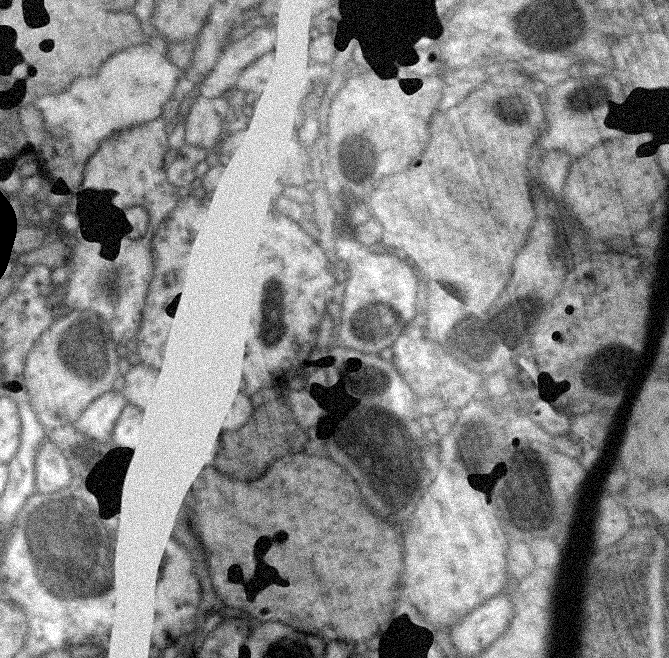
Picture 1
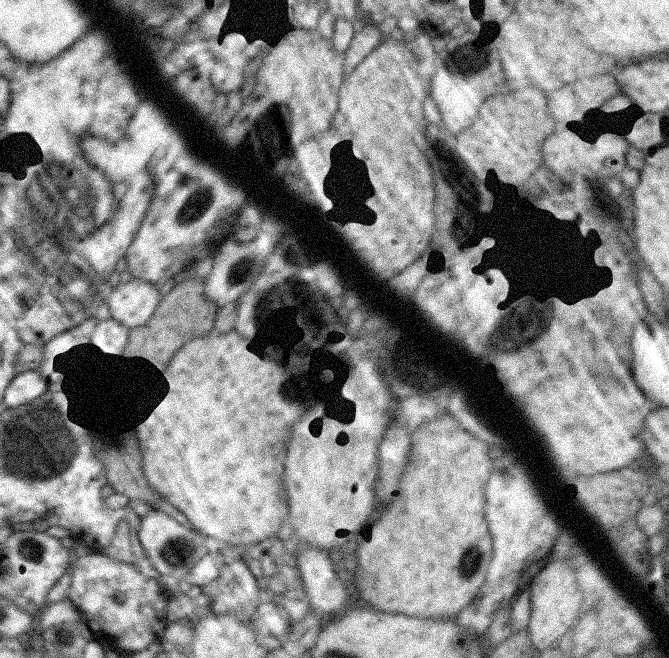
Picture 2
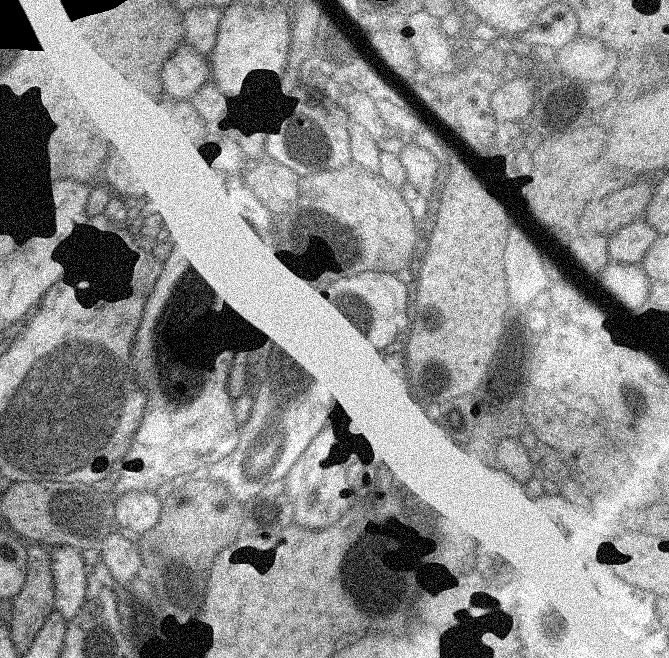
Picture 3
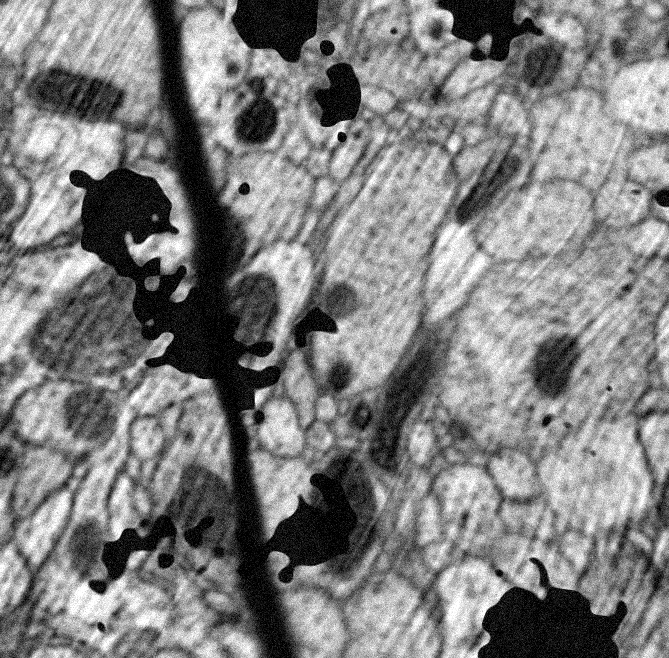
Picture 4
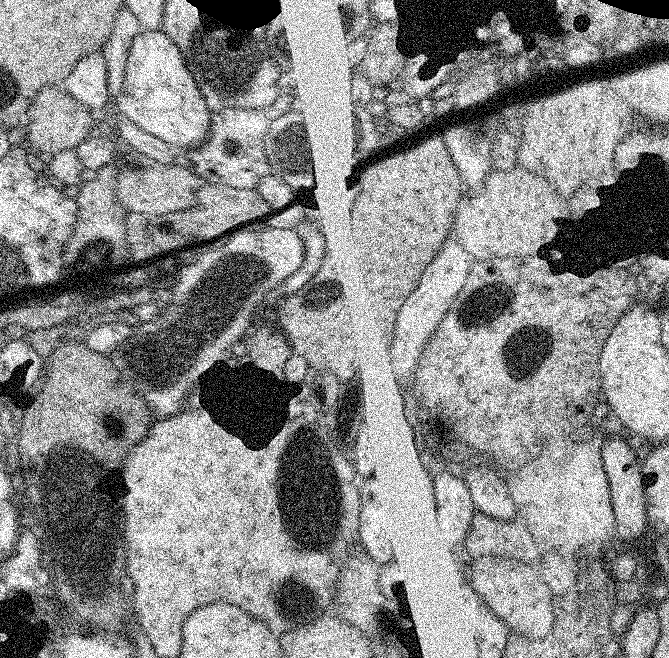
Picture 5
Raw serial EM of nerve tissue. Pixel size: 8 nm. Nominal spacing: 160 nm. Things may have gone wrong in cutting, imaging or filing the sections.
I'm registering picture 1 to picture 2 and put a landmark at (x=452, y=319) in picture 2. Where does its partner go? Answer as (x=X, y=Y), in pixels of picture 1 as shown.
(x=560, y=355)

